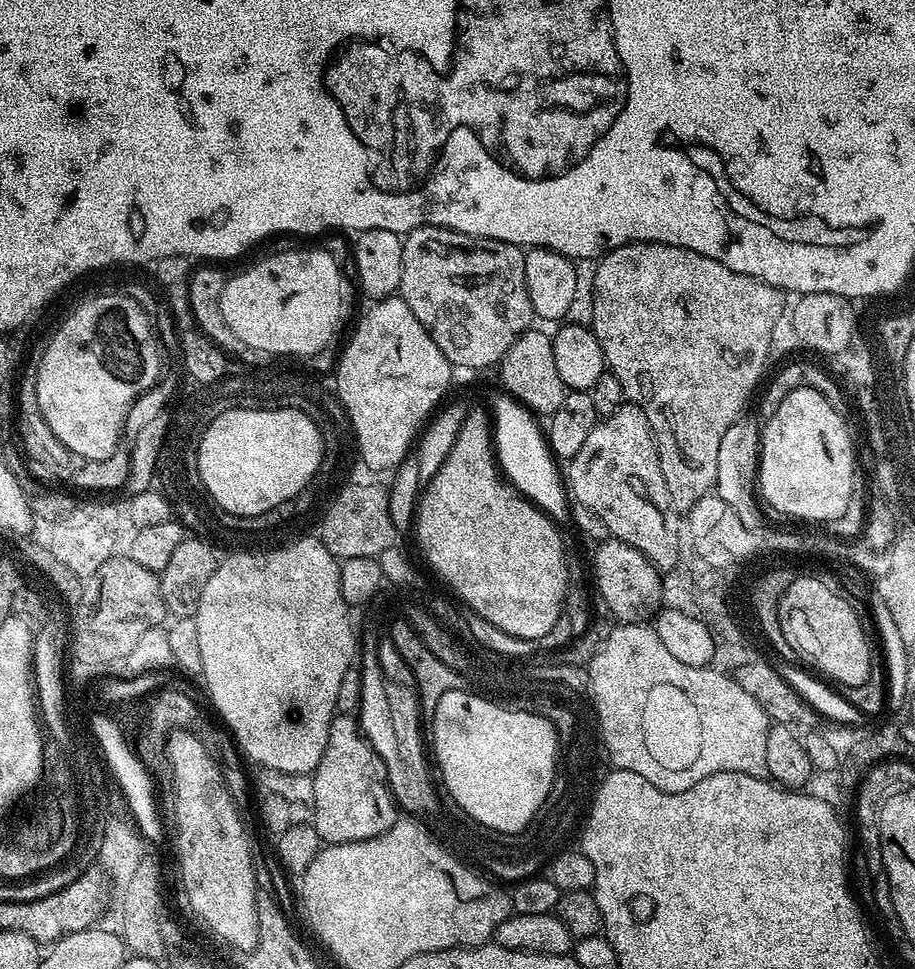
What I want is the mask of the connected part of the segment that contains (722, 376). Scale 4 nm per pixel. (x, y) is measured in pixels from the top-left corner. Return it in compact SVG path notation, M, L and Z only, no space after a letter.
M627 244L621 248L616 248L613 252L605 252L599 257L596 265L596 277L594 278L594 318L590 325L593 334L598 338L598 346L602 346L602 354L604 355L607 367L618 378L618 382L622 382L622 390L624 391L627 403L637 404L642 410L642 414L646 414L646 422L650 422L652 427L652 436L656 439L656 449L658 450L658 458L662 466L662 474L666 482L666 490L668 491L668 503L673 509L676 508L680 514L686 514L696 503L704 496L709 495L713 491L716 475L718 474L718 446L722 446L722 438L726 435L726 430L730 430L730 426L735 420L741 419L744 403L748 400L748 395L756 388L756 383L760 380L760 375L764 372L764 363L768 360L768 347L772 344L772 331L776 328L776 323L780 320L780 315L785 315L786 304L784 308L785 293L779 288L763 284L762 281L754 279L752 276L743 276L734 270L730 270L730 266L722 266L722 262L714 262L714 258L706 258L706 254L698 254L694 250L686 250L678 246L670 246L669 244Z

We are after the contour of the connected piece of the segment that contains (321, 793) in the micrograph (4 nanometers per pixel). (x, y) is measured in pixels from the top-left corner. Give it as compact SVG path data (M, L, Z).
M355 715L332 717L324 753L311 777L314 796L310 804L316 808L314 823L325 845L369 840L396 824L397 801L386 783L378 754L360 731L360 722Z

